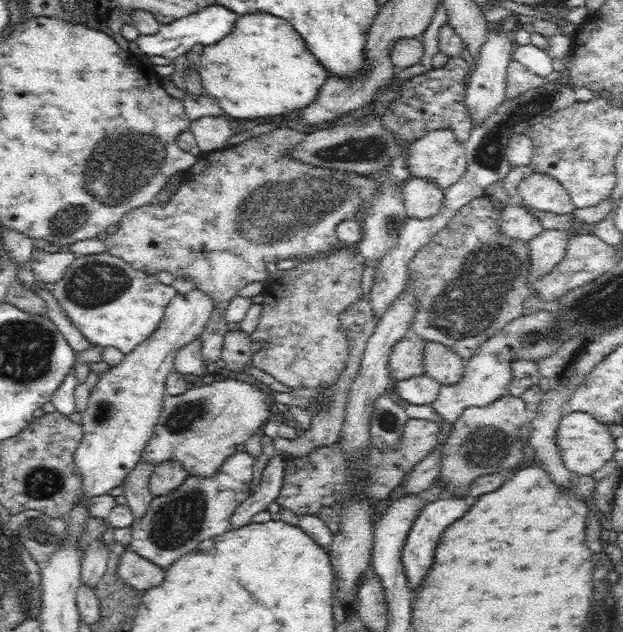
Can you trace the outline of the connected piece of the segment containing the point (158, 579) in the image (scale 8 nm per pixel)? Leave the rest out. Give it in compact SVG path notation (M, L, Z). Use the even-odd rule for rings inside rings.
M125 550L118 564L118 577L138 590L145 590L162 584L165 570L152 561L130 550Z

